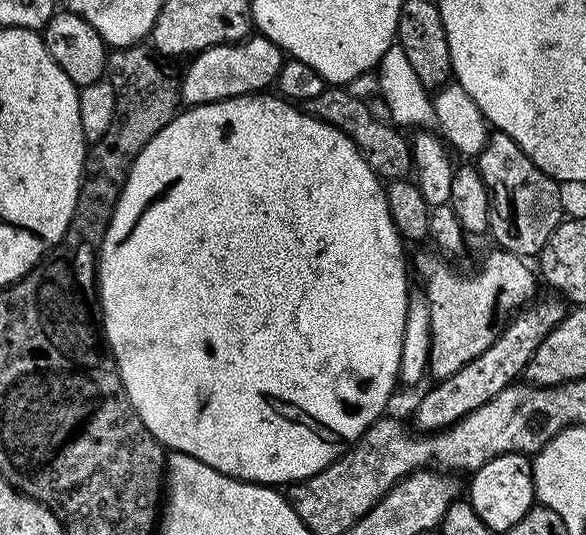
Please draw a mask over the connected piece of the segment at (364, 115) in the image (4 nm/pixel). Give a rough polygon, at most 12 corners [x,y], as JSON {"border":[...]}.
{"border":[[328,87],[307,113],[344,131],[382,179],[411,172],[411,142],[365,100]]}

